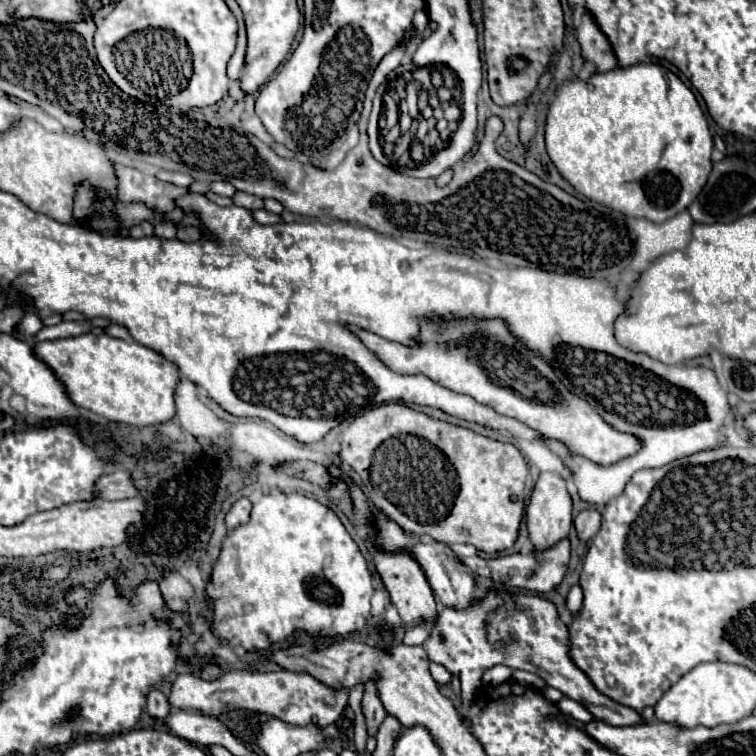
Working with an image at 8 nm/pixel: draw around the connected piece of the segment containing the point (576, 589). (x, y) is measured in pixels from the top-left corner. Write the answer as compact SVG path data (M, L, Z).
M573 586L573 588L569 590L569 596L567 596L567 608L571 610L571 614L577 614L577 612L579 612L581 602L583 602L581 586Z

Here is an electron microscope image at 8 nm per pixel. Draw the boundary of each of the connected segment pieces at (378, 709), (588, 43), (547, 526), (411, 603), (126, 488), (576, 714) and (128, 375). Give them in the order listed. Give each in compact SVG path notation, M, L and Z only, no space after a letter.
M371 682L365 686L361 708L363 708L365 724L367 724L367 734L369 734L369 736L375 736L375 734L377 734L377 728L379 728L379 724L383 722L383 718L387 716L387 712L383 710L383 704L379 702L379 698L377 698L377 694L375 694L375 686L373 686Z
M587 12L583 14L583 22L577 28L577 40L581 44L583 60L591 62L595 66L595 72L607 72L617 66L611 44Z
M543 472L533 488L529 506L525 510L525 522L527 522L527 532L529 532L529 542L533 544L533 550L543 552L553 548L557 542L567 538L571 526L573 526L573 516L571 516L571 496L565 488L565 478L561 474L553 472Z
M373 550L373 556L375 556L375 568L377 568L383 584L387 586L387 590L391 594L391 602L395 604L403 624L413 626L419 622L425 622L425 624L435 622L437 620L437 604L435 604L435 598L431 594L431 588L427 584L423 570L419 568L419 564L405 552L387 554L381 550Z
M125 470L103 474L95 482L97 496L103 500L121 500L121 498L133 498L139 492L133 488L133 482L129 480L129 474Z
M563 696L557 704L557 710L561 710L563 714L567 714L567 716L571 716L571 718L575 718L575 720L579 720L579 722L591 722L593 720L593 716L579 704L579 702L575 702L575 700L571 700L571 698L567 698L567 696Z
M81 334L35 344L41 358L65 384L69 398L107 420L137 428L165 424L175 416L175 390L179 384L177 364L139 342L125 342L107 334Z

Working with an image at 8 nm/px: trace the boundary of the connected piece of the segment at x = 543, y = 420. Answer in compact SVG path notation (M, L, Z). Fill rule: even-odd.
M475 316L453 318L453 320L423 318L419 324L419 334L417 334L415 346L391 342L369 330L363 330L359 326L349 326L349 330L373 354L377 354L377 358L387 368L391 368L395 374L401 374L401 376L423 374L443 388L449 388L459 394L467 394L467 396L475 398L479 404L493 408L497 414L509 416L509 418L515 418L515 420L527 424L529 428L539 432L543 440L557 440L557 442L565 444L571 456L583 456L599 466L611 466L641 450L641 444L643 444L641 438L613 428L611 424L607 424L603 420L603 416L595 408L591 408L591 404L587 400L583 400L577 394L573 394L571 390L567 390L561 384L555 370L551 368L551 364L547 360L543 360L539 354L535 354L533 350L529 350L525 344L521 344L517 340L517 336L513 336L513 332L509 330L507 322L501 318L475 318Z

